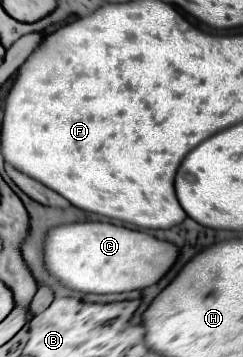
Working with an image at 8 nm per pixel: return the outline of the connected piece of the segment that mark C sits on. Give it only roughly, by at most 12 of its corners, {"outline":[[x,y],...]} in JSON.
{"outline":[[112,223],[44,237],[66,289],[122,293],[164,277],[178,249]]}

